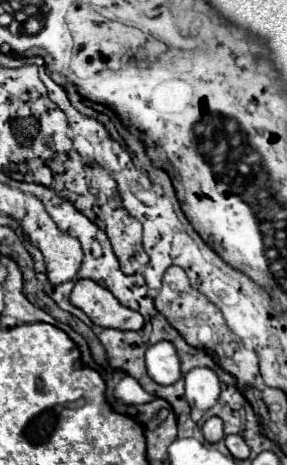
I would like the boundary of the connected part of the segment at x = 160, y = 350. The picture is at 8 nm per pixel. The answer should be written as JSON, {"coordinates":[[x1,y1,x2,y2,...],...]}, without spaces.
{"coordinates":[[167,340,157,342,145,352,147,372,157,384,175,384,181,378,181,360,177,356,177,348]]}

